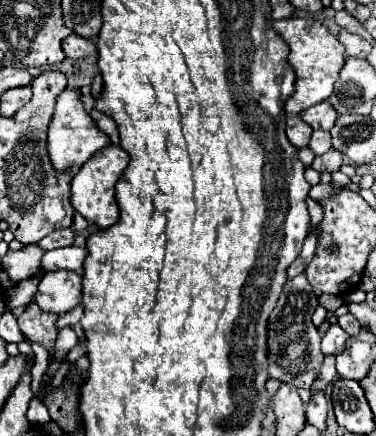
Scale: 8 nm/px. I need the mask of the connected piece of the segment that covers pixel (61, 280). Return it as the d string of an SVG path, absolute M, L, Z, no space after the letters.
M71 271L45 273L33 301L53 315L73 311L81 303L81 275Z

